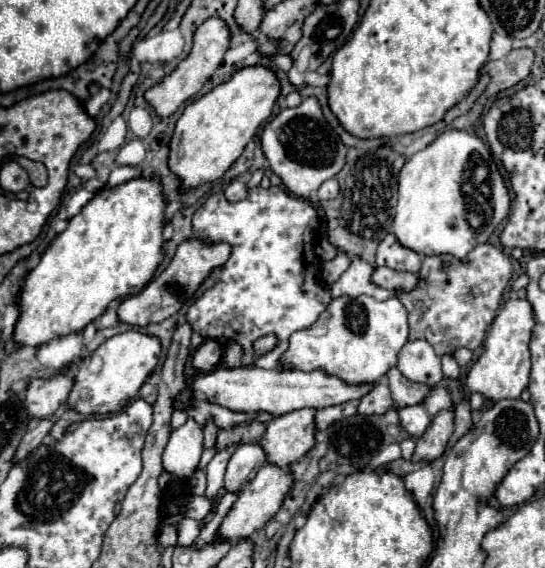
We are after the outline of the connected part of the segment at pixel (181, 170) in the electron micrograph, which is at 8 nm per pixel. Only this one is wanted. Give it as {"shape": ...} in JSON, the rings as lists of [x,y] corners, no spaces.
{"shape":[[[247,66],[209,94],[191,102],[175,126],[169,154],[169,168],[181,178],[183,190],[221,178],[273,114],[279,94],[281,82],[271,68]]]}

